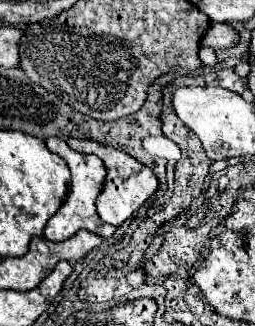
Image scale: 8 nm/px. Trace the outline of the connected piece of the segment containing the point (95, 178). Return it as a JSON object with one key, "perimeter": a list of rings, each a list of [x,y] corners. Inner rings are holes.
{"perimeter":[[[49,137],[45,143],[47,143],[49,151],[57,153],[57,155],[69,165],[71,177],[73,177],[73,181],[71,181],[71,191],[69,191],[69,195],[67,195],[63,207],[47,221],[45,237],[47,237],[49,241],[57,241],[57,243],[59,243],[59,241],[65,241],[65,239],[73,237],[77,231],[85,229],[85,231],[91,231],[91,233],[95,233],[95,235],[99,235],[99,237],[109,239],[117,229],[111,227],[111,225],[107,225],[107,223],[103,223],[103,221],[99,219],[99,215],[97,215],[97,209],[95,209],[95,201],[97,201],[97,197],[99,197],[99,191],[103,189],[103,181],[105,181],[105,175],[107,175],[105,165],[103,165],[97,157],[93,157],[93,155],[85,155],[85,153],[73,151],[63,139]]]}

